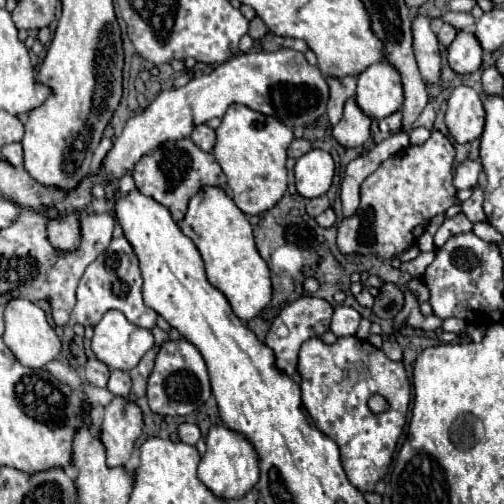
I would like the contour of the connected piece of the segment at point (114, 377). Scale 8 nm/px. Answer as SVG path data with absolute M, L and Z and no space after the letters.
M112 370L110 380L108 380L108 390L116 396L128 396L132 388L132 380L128 376L128 372L122 370Z

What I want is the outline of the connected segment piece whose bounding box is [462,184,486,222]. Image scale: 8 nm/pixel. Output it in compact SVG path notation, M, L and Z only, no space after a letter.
M480 184L472 188L472 196L462 202L462 212L470 218L470 220L478 220L478 222L484 222L486 216L484 216L484 210L482 210L482 188Z

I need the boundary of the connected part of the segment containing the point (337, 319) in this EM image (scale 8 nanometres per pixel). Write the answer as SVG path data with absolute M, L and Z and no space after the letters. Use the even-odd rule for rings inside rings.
M338 304L334 308L334 314L332 314L332 324L330 324L330 330L342 338L342 336L354 336L356 330L358 330L358 324L360 324L360 314L350 308L350 306L344 306L344 304Z

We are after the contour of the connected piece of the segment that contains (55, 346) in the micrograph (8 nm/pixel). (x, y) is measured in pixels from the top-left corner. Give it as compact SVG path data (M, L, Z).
M12 298L4 310L4 322L6 322L6 330L4 330L4 344L12 350L12 354L28 368L42 368L46 362L54 360L60 350L60 338L56 336L54 328L48 324L46 314L40 306L36 306L34 302L26 300L26 298Z

